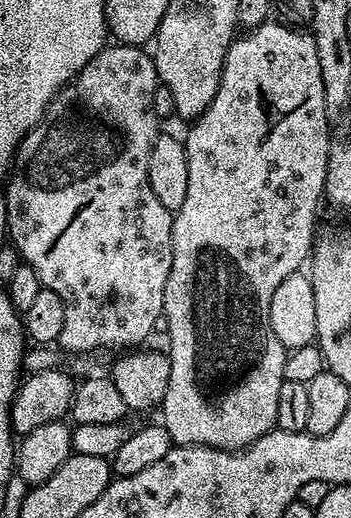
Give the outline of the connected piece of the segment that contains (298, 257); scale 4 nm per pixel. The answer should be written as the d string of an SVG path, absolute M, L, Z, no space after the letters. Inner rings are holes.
M268 22L258 24L246 34L248 36L240 35L232 40L217 94L213 102L209 102L207 109L195 117L190 125L191 133L185 136L189 162L189 191L185 194L181 210L173 213L171 221L171 269L165 282L162 314L165 324L167 320L167 340L171 343L171 369L169 390L165 390L165 398L161 405L161 423L169 430L176 445L204 444L207 448L220 448L223 452L237 452L240 448L248 448L253 442L257 442L257 438L276 427L277 394L284 382L283 367L287 361L288 349L283 347L277 334L273 334L271 329L271 299L273 294L277 294L277 286L281 286L281 282L289 278L289 274L300 271L308 263L311 249L317 239L315 211L319 208L319 200L321 204L324 199L323 183L332 142L332 137L327 136L329 121L325 86L321 86L321 62L317 62L317 46L310 31L300 30L282 22Z

